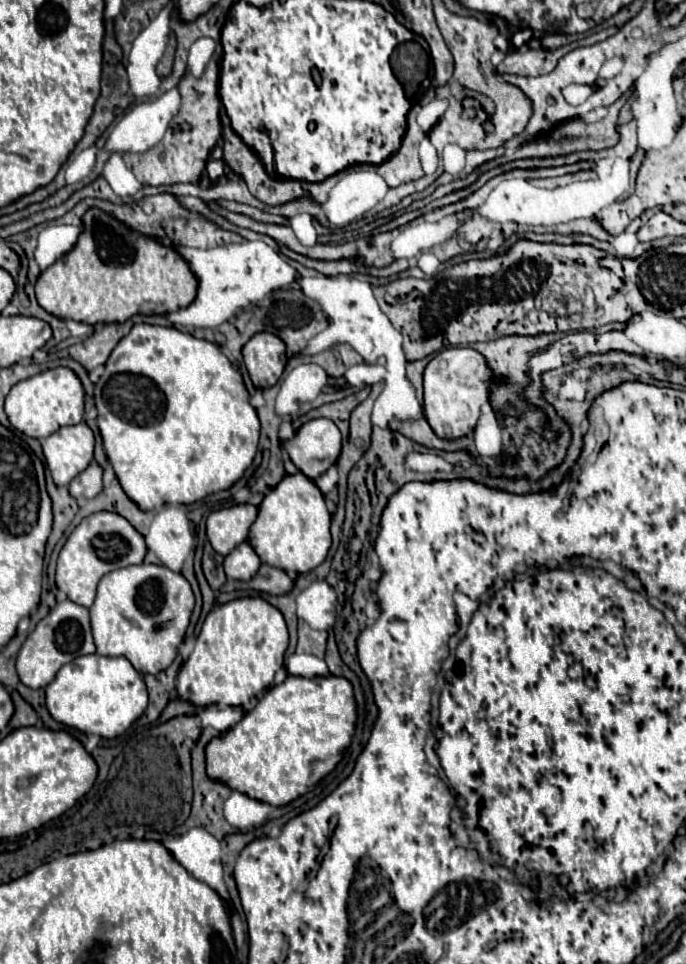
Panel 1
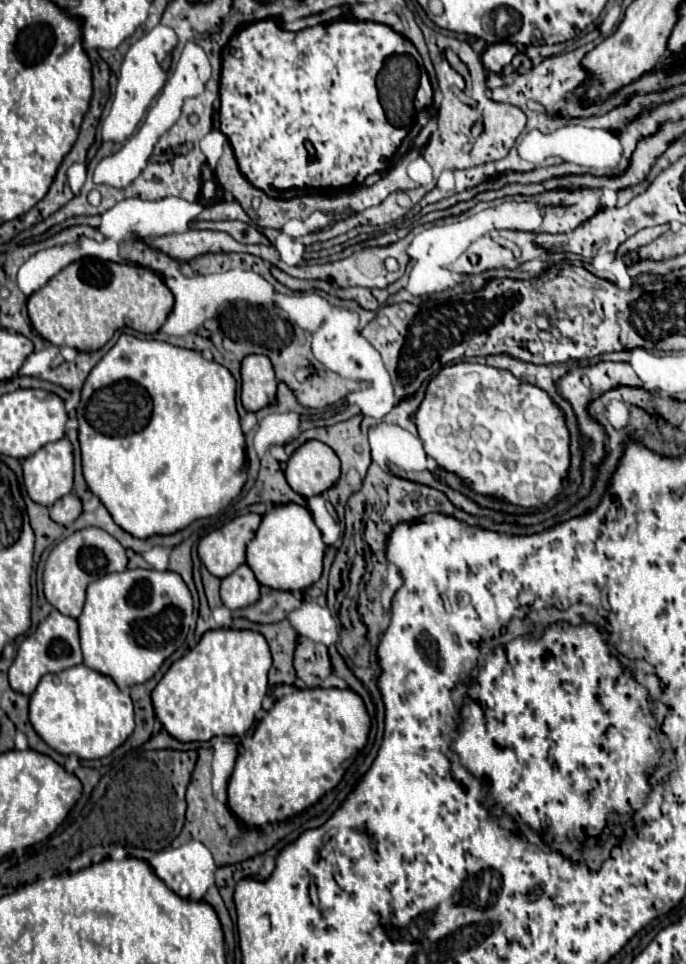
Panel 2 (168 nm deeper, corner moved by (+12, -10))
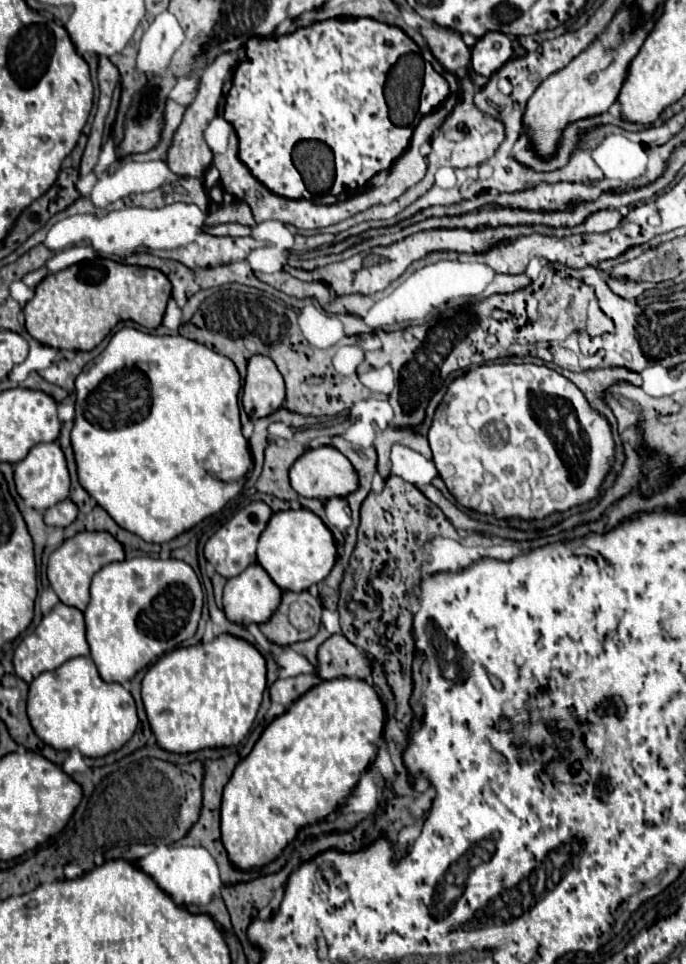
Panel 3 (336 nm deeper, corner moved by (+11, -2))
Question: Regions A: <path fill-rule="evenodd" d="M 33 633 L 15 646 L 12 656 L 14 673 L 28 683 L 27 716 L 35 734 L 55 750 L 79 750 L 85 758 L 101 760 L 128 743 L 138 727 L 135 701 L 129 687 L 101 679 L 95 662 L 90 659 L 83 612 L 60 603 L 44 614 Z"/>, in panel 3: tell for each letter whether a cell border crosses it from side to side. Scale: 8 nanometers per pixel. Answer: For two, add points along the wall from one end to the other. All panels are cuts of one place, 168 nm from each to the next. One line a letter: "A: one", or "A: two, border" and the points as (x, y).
A: two, border (89, 656), (73, 656), (59, 666), (50, 670), (44, 670), (28, 684)

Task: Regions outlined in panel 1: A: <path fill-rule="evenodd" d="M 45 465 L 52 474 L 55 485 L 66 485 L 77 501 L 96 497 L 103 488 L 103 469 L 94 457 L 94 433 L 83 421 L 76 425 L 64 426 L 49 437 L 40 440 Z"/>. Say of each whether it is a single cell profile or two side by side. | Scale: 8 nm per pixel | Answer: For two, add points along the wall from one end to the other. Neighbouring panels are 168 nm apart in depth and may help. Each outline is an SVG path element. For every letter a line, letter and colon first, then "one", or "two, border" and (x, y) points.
A: two, border (93, 460), (79, 473), (66, 485)

